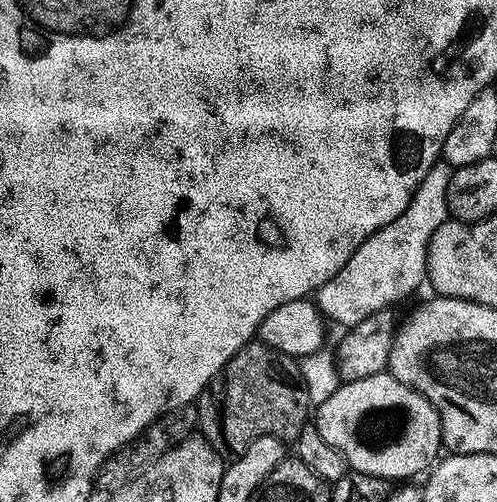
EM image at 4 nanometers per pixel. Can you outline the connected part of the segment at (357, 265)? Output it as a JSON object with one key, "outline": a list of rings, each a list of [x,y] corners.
{"outline":[[[438,162],[428,171],[418,186],[410,206],[386,226],[374,234],[350,254],[350,262],[321,286],[314,300],[329,321],[351,326],[378,314],[378,310],[392,308],[404,300],[416,287],[425,283],[428,274],[428,247],[434,230],[450,218],[448,211],[448,187],[454,169],[452,165]]]}

